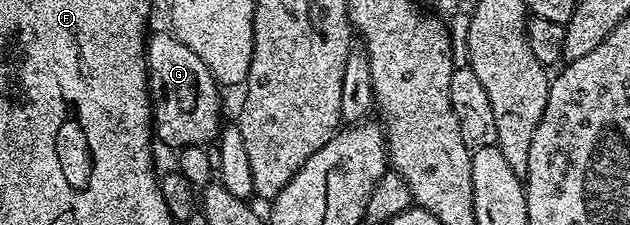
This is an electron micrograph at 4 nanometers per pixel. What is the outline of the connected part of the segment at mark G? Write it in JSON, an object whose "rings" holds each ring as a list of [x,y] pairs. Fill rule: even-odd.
{"rings":[[[171,31],[154,33],[147,39],[146,66],[152,99],[152,130],[155,137],[174,150],[211,143],[222,126],[220,86],[195,53]]]}

